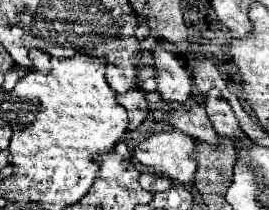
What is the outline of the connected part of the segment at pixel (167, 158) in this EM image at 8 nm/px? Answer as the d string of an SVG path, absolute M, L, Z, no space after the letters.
M166 130L152 134L150 138L136 142L134 158L152 168L156 174L166 174L172 180L190 186L196 174L196 162L192 160L194 140L180 130Z

